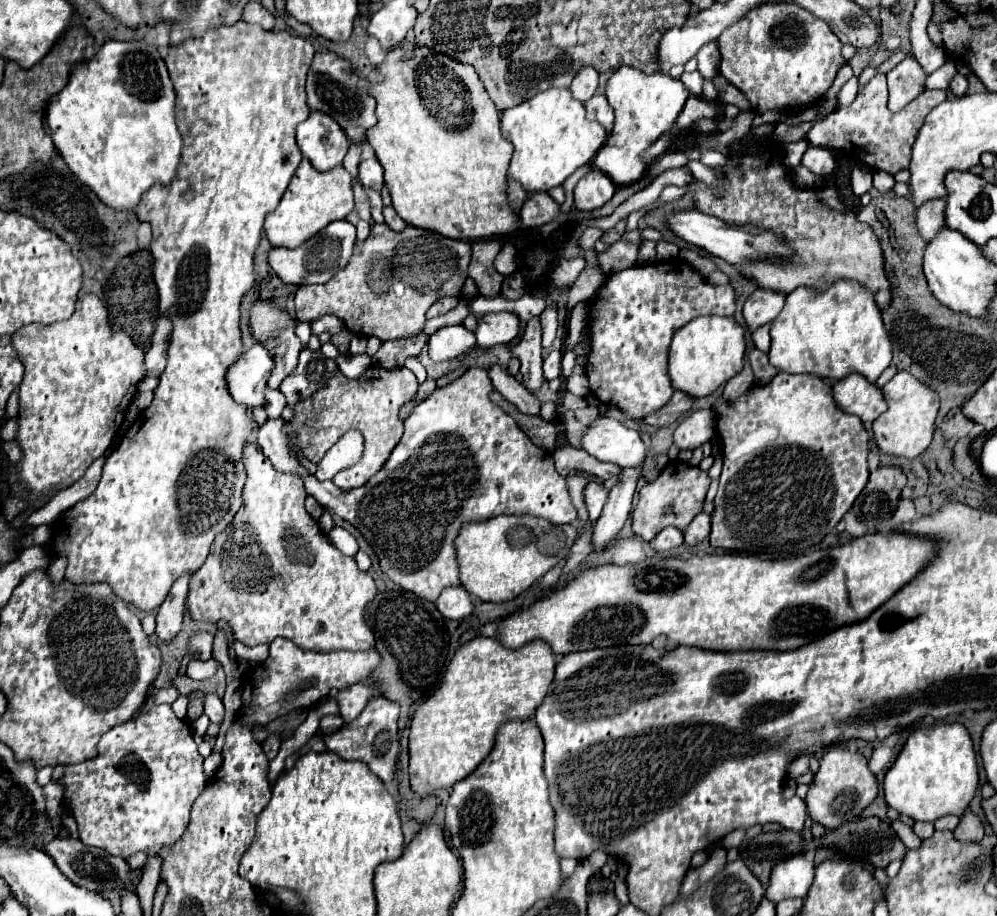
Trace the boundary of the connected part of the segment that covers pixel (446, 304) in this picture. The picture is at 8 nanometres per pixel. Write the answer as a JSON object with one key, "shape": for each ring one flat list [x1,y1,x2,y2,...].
{"shape":[[442,298,442,300,438,300,438,302,428,310,428,318,446,314,446,312,450,312,452,308,456,308,456,304,458,304,458,298]]}

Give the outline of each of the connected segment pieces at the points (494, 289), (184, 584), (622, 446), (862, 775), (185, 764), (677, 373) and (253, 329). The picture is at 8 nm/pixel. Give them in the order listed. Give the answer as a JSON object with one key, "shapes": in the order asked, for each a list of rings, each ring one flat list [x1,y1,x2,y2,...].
{"shapes":[[[480,240,472,244,472,262,468,268,468,276,476,282,480,296,494,298,500,292,504,276,496,272,494,258,500,252,500,240]],[[184,574,180,580,170,590,170,596,164,600,164,604,158,610,156,616,156,636,170,644,174,636,180,632,182,626,182,616,184,616,184,606,186,606,186,594,188,594,188,580,190,574]],[[612,418,594,420,582,434,582,448,594,458,622,468,638,466,646,460,646,446,640,434]],[[830,746,824,750,820,758,820,768,814,774,812,784,808,786,808,794,804,798,808,816,822,824,824,828,838,828,846,820,854,820,860,812,876,798,878,782,874,774,868,770,868,760,860,752,848,752,842,746]],[[168,704,152,706,148,712,138,712,124,724,118,724,102,736,96,758,76,766,66,766,64,776,60,778,64,802,78,822,80,840,120,858,128,858,136,852,158,854,160,848,168,844,172,846,184,834,190,822,190,808,206,786,202,760,190,724,178,720]],[[700,316,688,322,676,332,670,344,668,372,676,390,682,390,694,398,712,394,718,386,726,384,744,366,744,328,734,318]],[[256,302,252,306,252,314,250,314,250,334,256,342,262,342,270,352,272,352,272,358,274,358,274,370,268,378,268,386,270,388,278,388,280,382,296,368,298,364,298,354,302,350,302,344,300,340,296,340,296,328,298,320,292,318,288,312,284,312,280,306,276,306,274,302]]]}

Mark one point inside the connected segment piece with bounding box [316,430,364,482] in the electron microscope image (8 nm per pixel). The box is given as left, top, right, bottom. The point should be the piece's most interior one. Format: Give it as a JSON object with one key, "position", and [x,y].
{"position":[349,448]}

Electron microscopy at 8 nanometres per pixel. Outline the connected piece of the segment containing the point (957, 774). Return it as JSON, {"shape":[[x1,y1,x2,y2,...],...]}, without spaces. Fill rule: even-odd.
{"shape":[[936,724,910,734,884,778,888,806,912,820,936,822,942,816,962,816,978,788,978,766,972,738,962,724]]}

